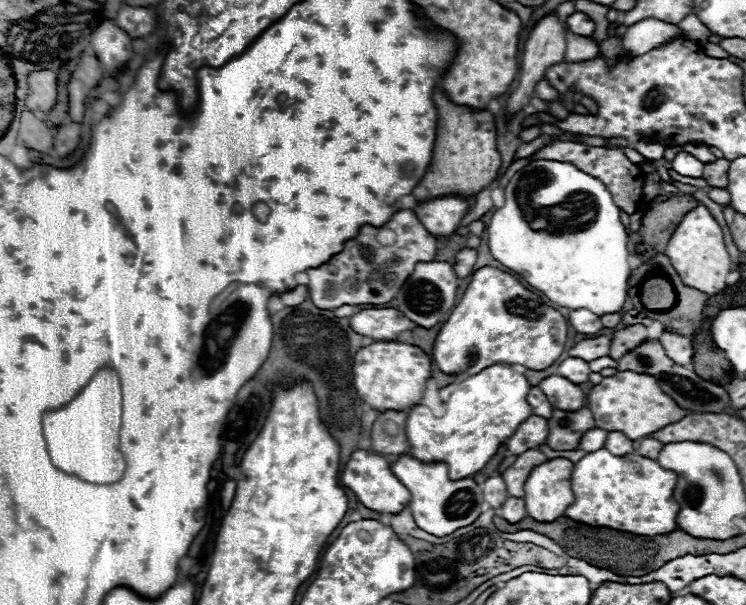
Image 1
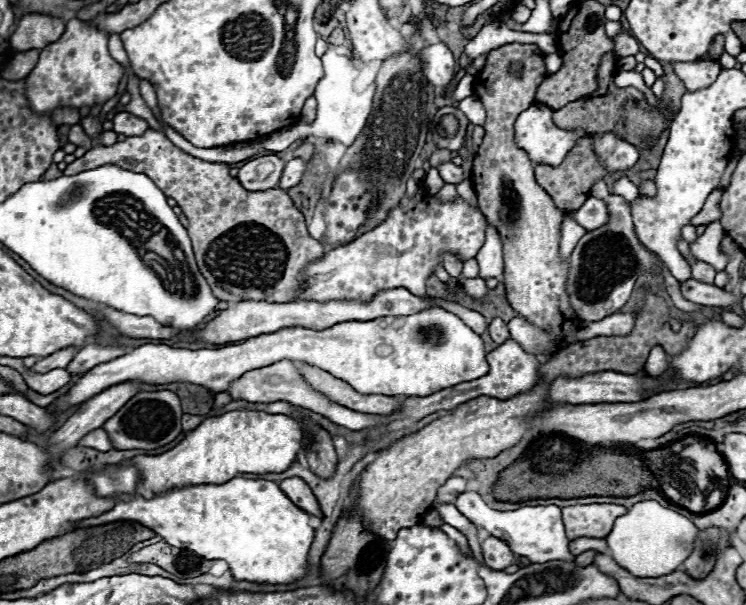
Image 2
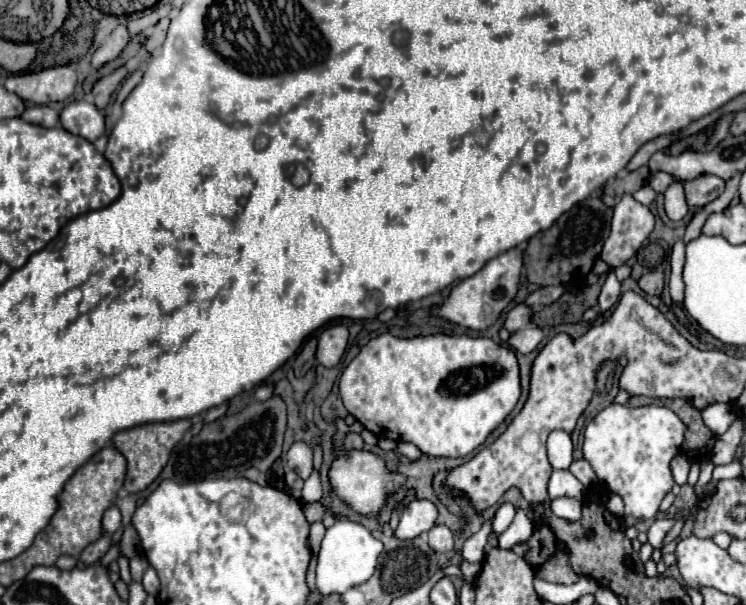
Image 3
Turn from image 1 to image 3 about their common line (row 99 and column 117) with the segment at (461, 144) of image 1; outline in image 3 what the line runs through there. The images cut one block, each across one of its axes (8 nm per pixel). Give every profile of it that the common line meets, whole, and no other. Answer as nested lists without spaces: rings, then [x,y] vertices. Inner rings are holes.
[[[174,420],[174,422],[158,422],[158,424],[142,424],[142,426],[134,426],[130,430],[118,432],[114,436],[114,446],[126,456],[128,460],[128,474],[126,474],[126,482],[124,488],[128,492],[142,492],[144,488],[148,488],[158,474],[162,472],[162,468],[166,466],[172,448],[182,440],[182,436],[192,428],[192,420]]]

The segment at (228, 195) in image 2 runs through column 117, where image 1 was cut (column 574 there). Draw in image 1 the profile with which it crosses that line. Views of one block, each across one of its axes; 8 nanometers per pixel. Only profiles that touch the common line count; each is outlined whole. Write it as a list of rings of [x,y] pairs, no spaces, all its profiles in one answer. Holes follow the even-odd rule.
[[[554,142],[534,154],[534,158],[544,158],[544,160],[560,160],[560,162],[570,162],[576,168],[584,170],[586,174],[592,174],[594,178],[600,178],[604,186],[612,192],[614,202],[620,210],[626,214],[634,214],[638,206],[642,204],[642,184],[644,184],[644,172],[638,164],[632,164],[626,154],[618,148],[596,148],[596,146],[586,146],[578,142]]]

